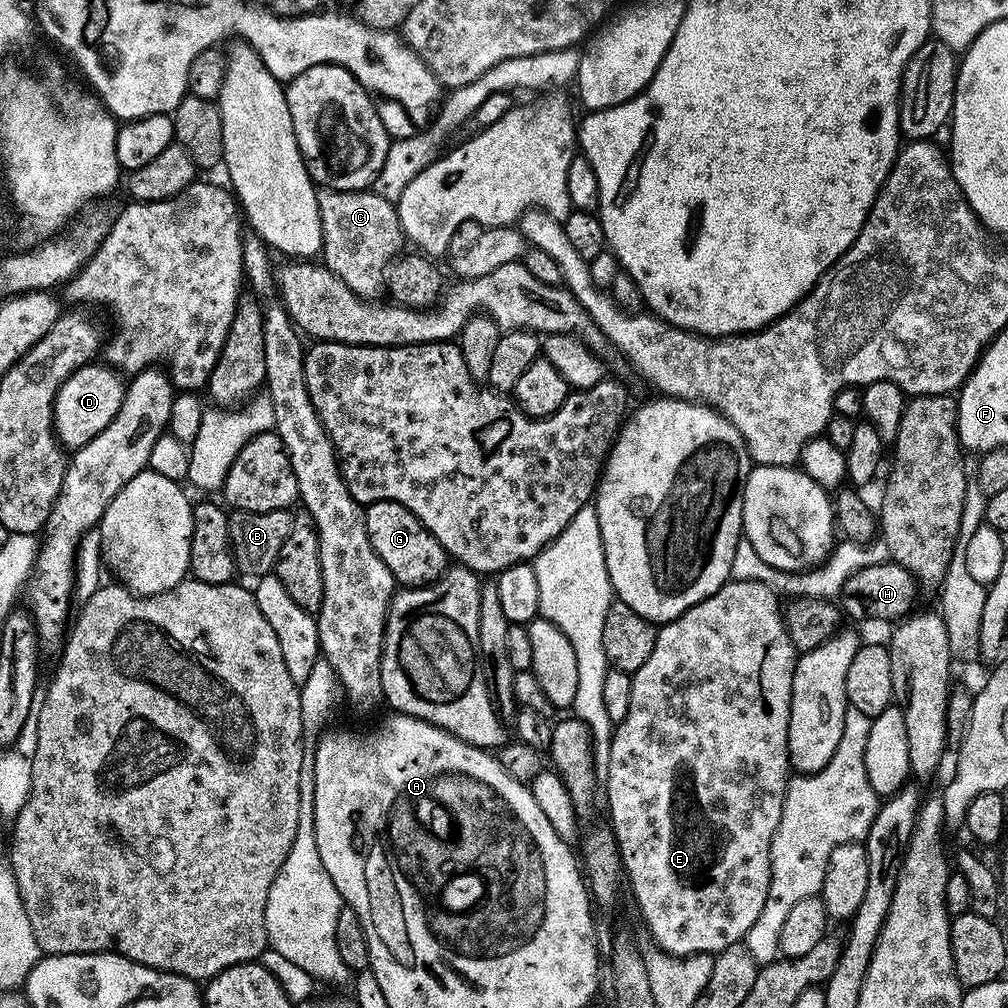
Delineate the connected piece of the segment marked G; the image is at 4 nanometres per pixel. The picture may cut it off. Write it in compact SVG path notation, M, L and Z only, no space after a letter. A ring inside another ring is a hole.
M383 500L367 505L363 509L366 534L370 538L370 546L374 546L374 554L386 564L386 570L396 580L397 585L404 588L422 588L432 584L450 567L450 557L446 549L402 506L396 502Z

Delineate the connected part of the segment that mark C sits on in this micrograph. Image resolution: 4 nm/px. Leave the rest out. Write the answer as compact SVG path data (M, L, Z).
M375 190L362 192L321 191L318 195L320 221L322 222L322 264L331 270L361 298L376 298L385 291L384 271L397 259L400 247L405 247L404 231L400 229L396 205L391 200L382 198Z

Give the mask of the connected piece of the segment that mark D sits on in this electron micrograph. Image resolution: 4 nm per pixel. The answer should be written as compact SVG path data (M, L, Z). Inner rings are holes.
M100 362L83 364L60 387L56 400L52 404L54 406L52 426L56 439L65 449L75 450L86 446L86 442L90 442L90 438L98 438L98 434L102 434L102 430L106 430L106 426L110 426L114 414L118 414L118 406L122 406L124 401L125 387L126 384L121 373L111 367Z

